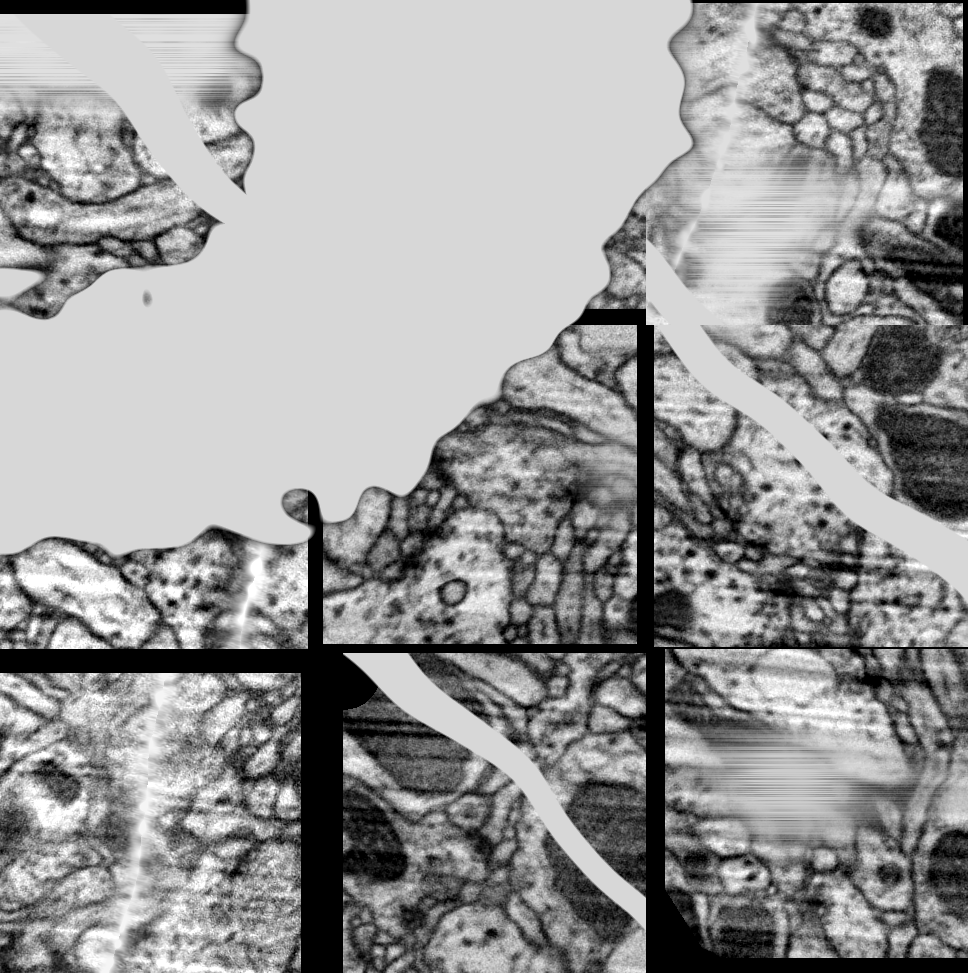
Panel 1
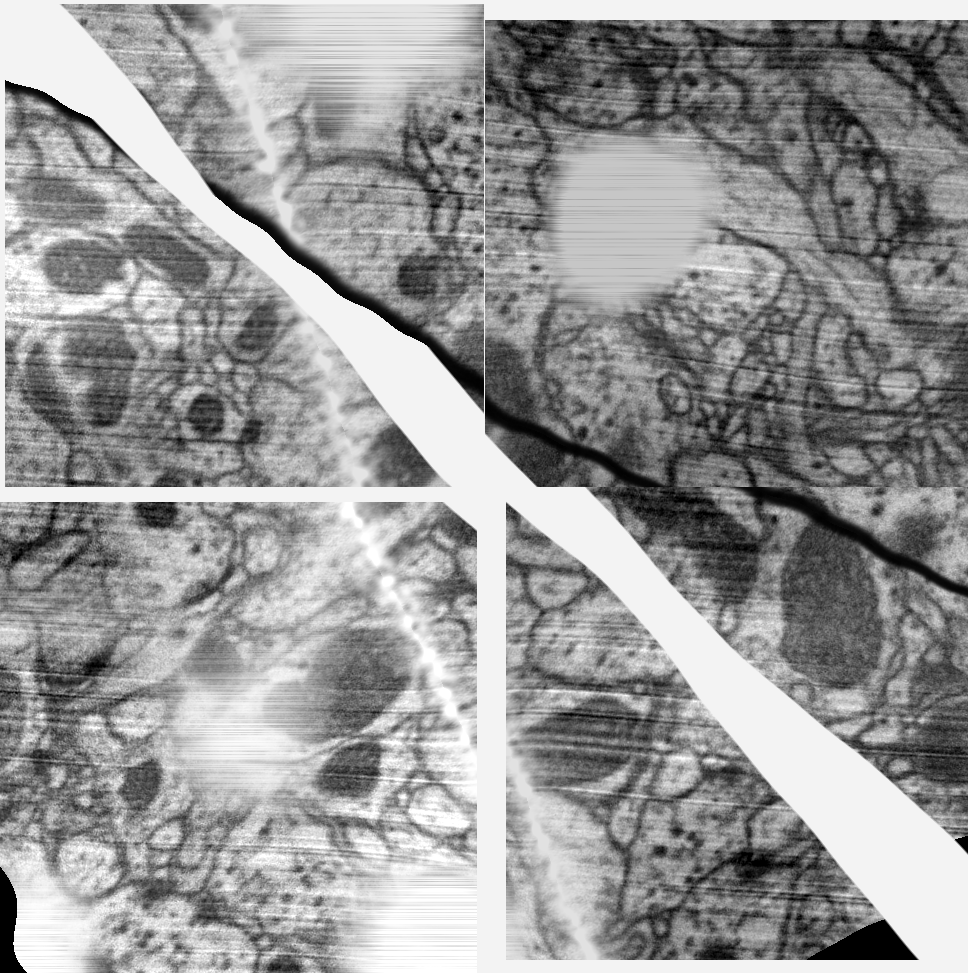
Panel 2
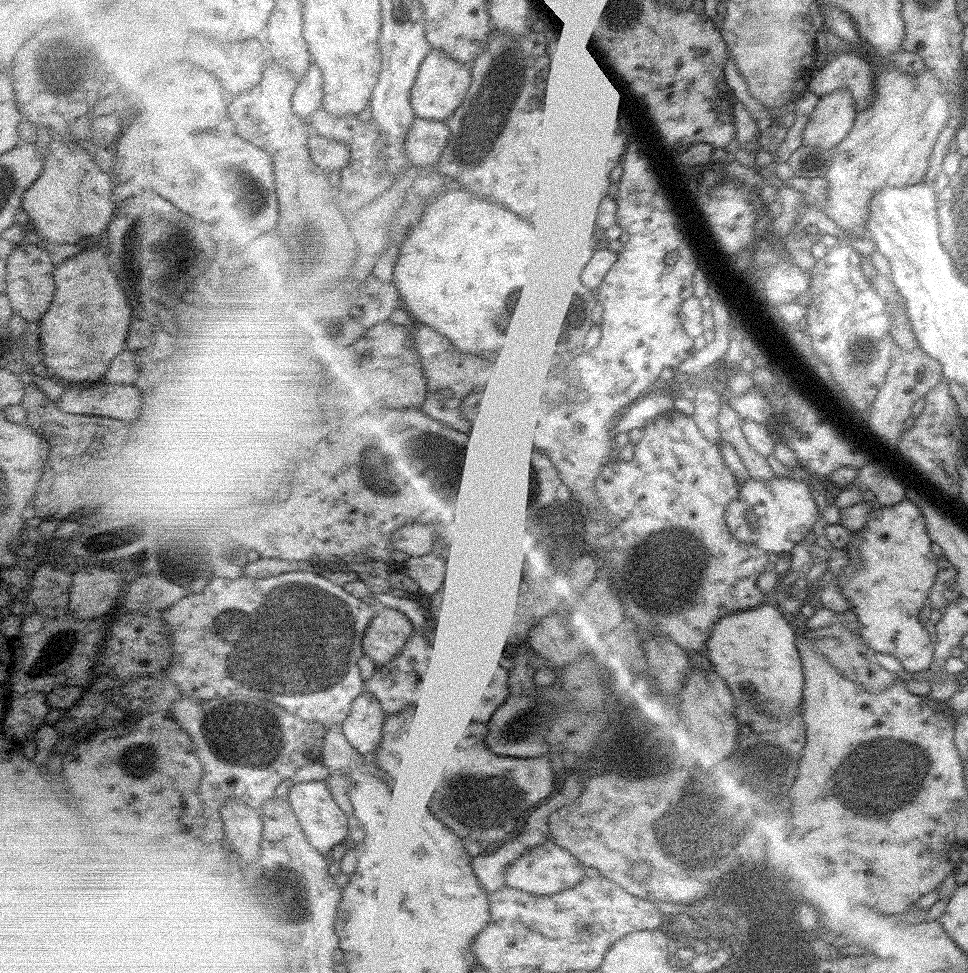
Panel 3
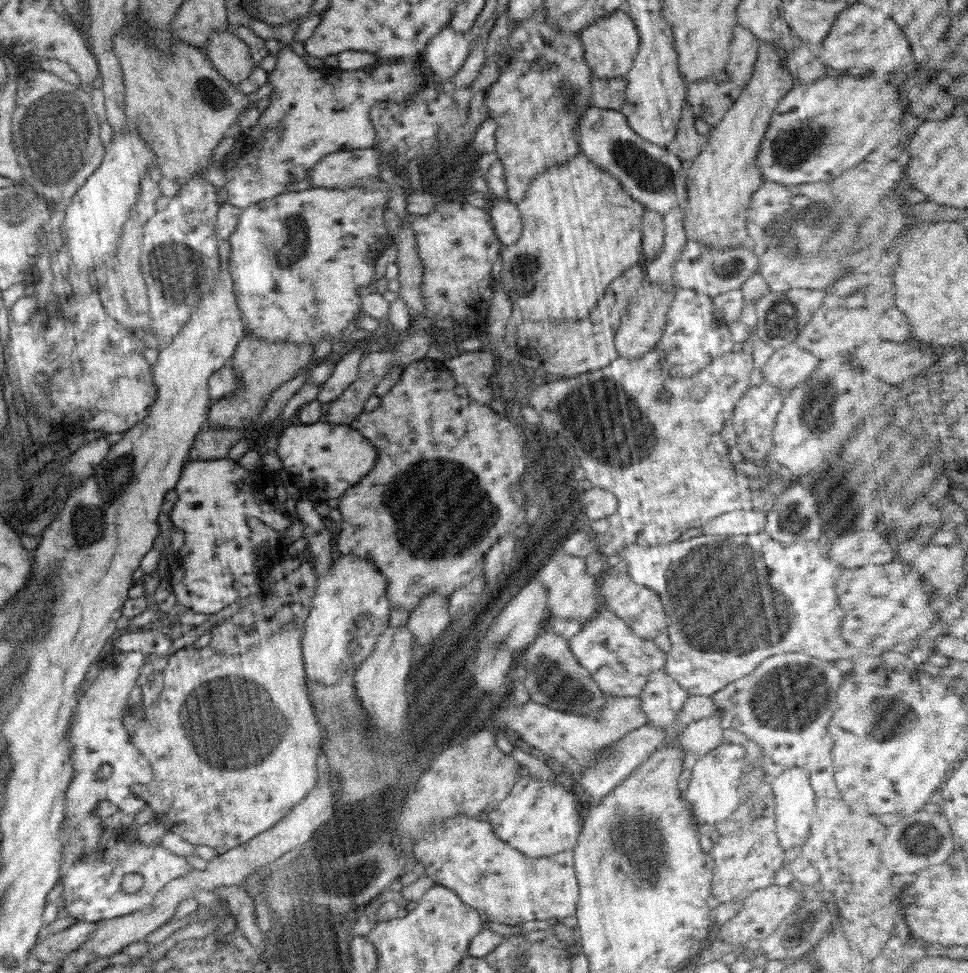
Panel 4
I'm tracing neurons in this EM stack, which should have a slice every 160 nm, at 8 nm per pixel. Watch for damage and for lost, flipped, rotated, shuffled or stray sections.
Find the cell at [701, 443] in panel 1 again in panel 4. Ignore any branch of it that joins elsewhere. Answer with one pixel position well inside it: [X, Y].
[351, 609]

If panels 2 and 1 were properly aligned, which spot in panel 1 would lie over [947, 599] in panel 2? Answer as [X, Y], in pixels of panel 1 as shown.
[483, 889]

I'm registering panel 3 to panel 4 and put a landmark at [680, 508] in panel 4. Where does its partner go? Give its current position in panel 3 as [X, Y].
[335, 544]

